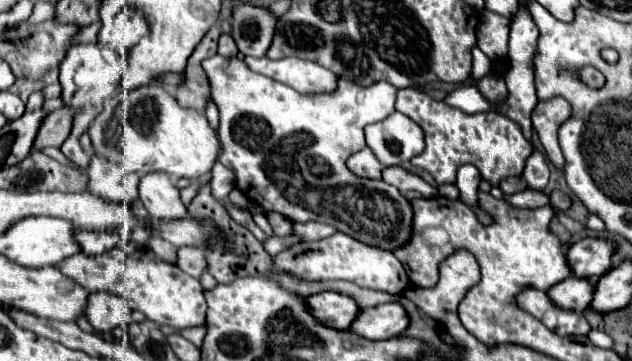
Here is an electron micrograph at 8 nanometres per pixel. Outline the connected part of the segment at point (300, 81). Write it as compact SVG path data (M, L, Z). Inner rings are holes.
M245 58L245 64L263 76L269 76L277 82L283 82L291 86L293 90L301 94L309 92L331 92L335 90L337 76L333 76L331 70L303 58L281 58L281 60L269 60L265 58Z

